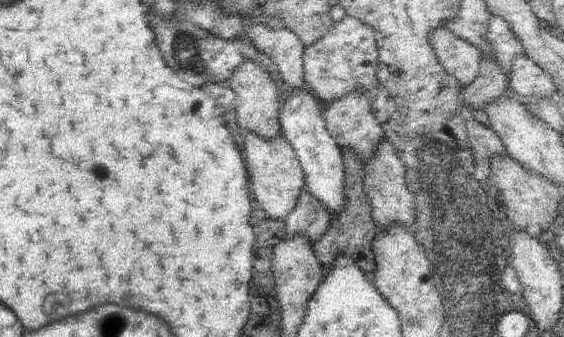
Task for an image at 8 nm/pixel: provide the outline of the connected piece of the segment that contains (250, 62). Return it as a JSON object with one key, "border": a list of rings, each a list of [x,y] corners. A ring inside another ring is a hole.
{"border":[[[246,57],[246,60],[233,72],[233,75],[228,79],[227,84],[235,92],[237,102],[234,104],[236,111],[236,122],[243,129],[250,129],[263,139],[271,141],[282,133],[280,126],[280,106],[282,100],[278,94],[278,87],[272,78],[272,75],[260,64],[258,59]]]}

